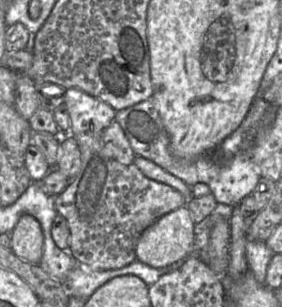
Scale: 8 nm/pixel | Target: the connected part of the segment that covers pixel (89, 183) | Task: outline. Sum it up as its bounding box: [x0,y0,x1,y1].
[55,88,187,271]

